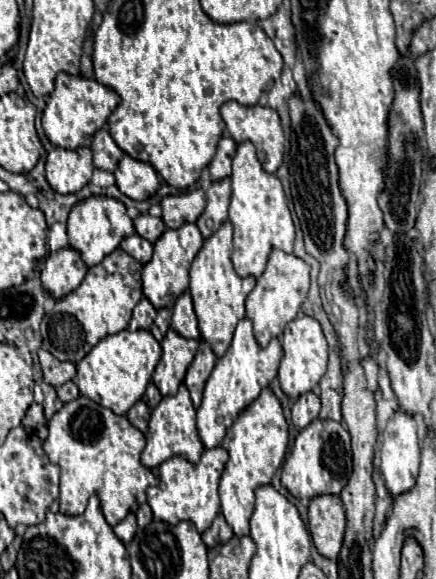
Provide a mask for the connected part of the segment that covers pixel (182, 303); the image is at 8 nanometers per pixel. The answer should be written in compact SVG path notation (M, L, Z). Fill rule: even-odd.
M183 292L173 306L173 330L181 334L183 338L199 340L197 316L193 312L193 302L191 302L189 292Z

